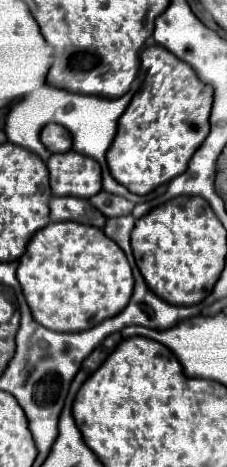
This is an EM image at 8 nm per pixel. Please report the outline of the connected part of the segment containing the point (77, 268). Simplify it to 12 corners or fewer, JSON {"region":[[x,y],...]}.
{"region":[[49,223],[17,279],[37,323],[85,331],[133,293],[101,229]]}

